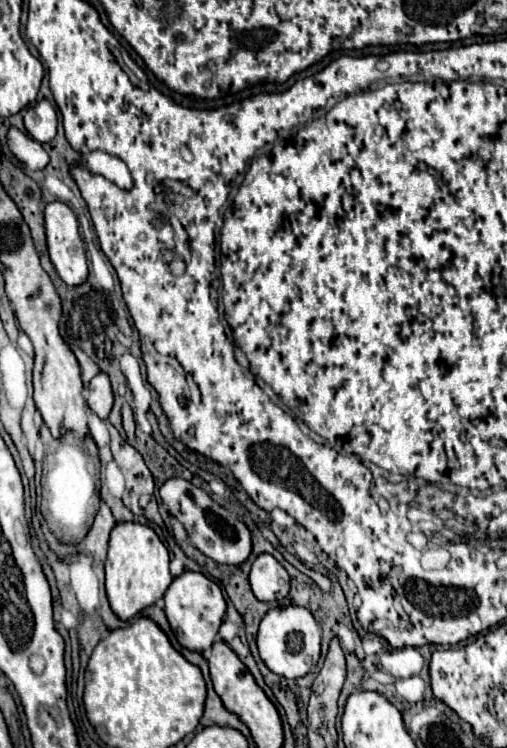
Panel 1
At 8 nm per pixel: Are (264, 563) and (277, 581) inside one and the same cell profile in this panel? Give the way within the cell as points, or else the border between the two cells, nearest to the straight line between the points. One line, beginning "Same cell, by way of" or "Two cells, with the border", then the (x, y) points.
Same cell, by way of (271, 572)

